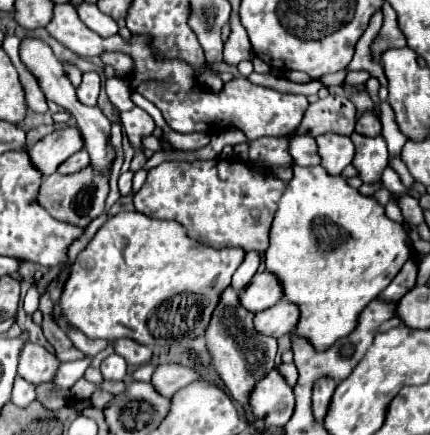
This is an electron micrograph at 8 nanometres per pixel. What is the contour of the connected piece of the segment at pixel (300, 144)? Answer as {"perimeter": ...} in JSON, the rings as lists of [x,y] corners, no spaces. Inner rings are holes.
{"perimeter":[[[293,135],[289,139],[289,153],[295,159],[295,165],[301,165],[301,167],[321,165],[321,155],[317,149],[319,147],[317,147],[317,141],[313,137]]]}

